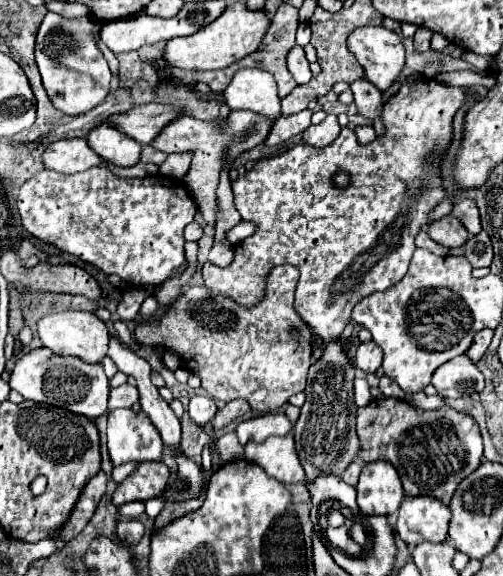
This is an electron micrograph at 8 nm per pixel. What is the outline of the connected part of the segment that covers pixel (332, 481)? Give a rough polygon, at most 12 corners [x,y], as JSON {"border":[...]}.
{"border":[[337,476],[307,486],[313,508],[339,502],[360,514],[356,489]]}

